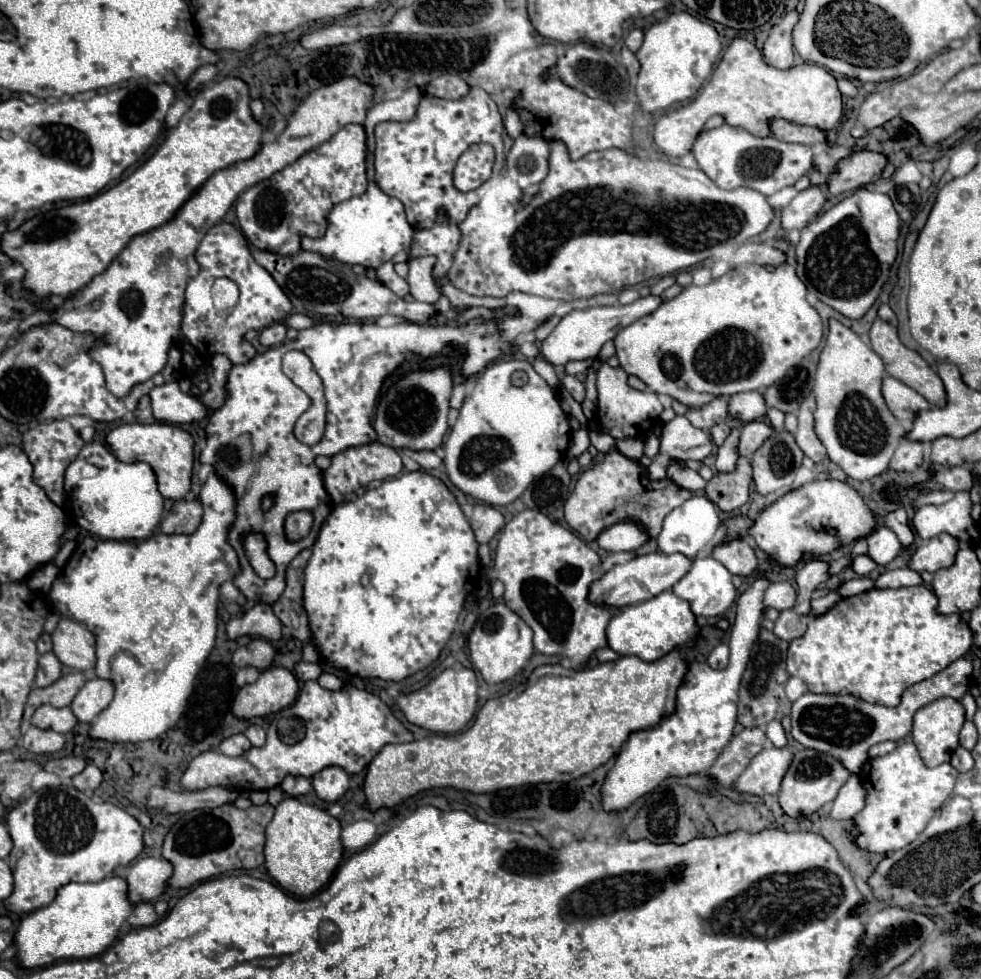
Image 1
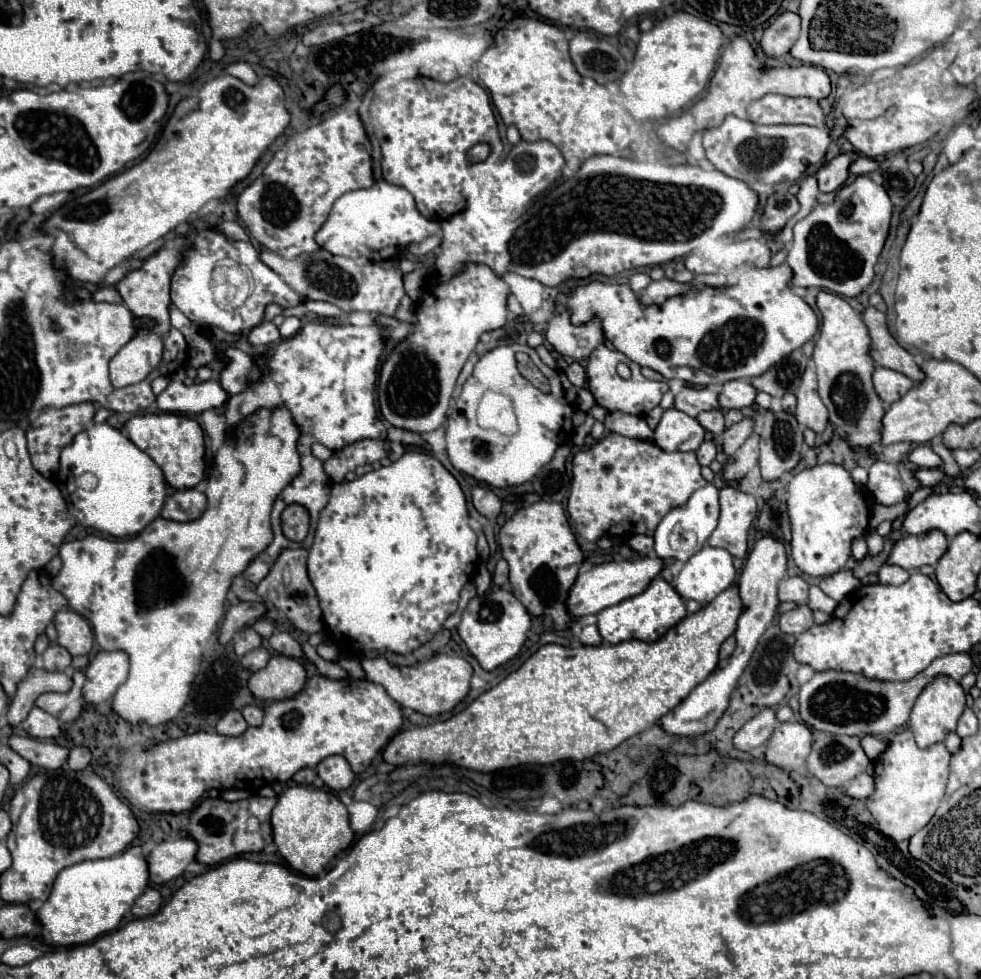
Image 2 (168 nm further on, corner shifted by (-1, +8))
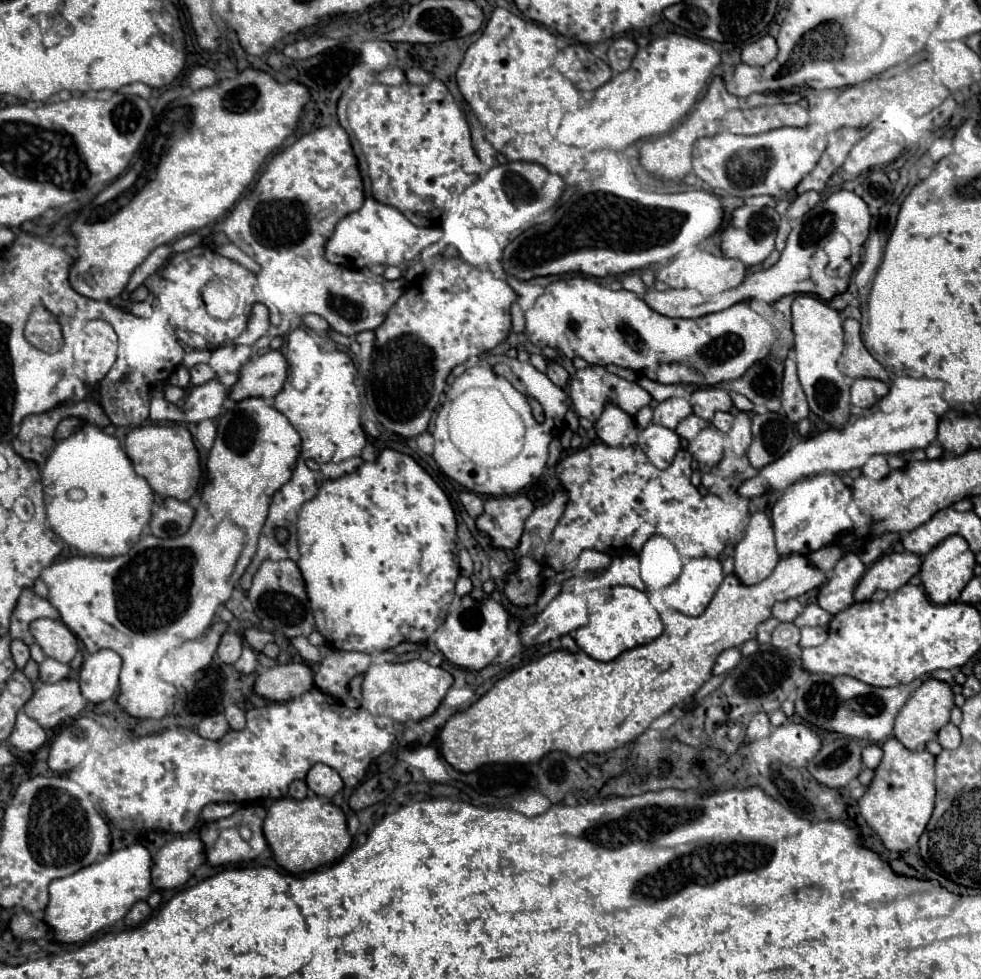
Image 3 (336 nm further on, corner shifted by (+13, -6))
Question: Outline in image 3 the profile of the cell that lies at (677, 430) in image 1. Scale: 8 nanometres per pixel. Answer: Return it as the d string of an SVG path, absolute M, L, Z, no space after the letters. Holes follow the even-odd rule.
M651 423L639 433L637 445L645 451L645 455L657 469L667 469L681 447L681 439L675 431Z

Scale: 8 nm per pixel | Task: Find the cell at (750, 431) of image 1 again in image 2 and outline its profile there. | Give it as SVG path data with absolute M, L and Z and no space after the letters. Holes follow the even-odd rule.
M745 417L743 421L739 421L739 423L727 427L727 429L717 437L717 439L721 441L723 453L725 453L725 455L733 455L733 453L745 443L745 439L753 433L753 425L755 425L755 423Z

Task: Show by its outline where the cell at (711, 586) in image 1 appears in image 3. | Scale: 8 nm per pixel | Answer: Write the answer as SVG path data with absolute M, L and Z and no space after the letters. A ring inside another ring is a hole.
M689 559L683 565L683 571L677 581L663 589L663 599L667 607L697 617L705 611L721 581L721 561Z

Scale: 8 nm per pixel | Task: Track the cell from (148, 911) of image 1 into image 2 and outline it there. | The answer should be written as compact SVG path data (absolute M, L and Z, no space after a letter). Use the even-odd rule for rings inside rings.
M149 887L145 889L145 893L135 901L131 913L135 917L147 917L147 915L153 915L161 909L163 905L163 899L161 899L161 893L155 889L155 887Z

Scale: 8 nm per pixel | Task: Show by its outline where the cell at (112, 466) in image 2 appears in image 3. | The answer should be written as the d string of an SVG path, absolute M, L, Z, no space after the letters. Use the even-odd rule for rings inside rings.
M85 425L73 435L69 435L67 439L59 441L59 445L49 455L47 463L41 469L41 485L43 485L43 495L45 495L49 527L67 545L87 555L99 555L99 557L125 555L139 541L143 527L151 519L149 509L153 509L155 495L149 489L149 483L133 471L133 465L129 457L125 455L121 443L113 435L103 433L95 425Z

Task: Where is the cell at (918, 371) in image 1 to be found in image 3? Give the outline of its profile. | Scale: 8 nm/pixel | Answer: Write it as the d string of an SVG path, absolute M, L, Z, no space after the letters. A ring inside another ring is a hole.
M847 319L843 323L843 329L845 329L845 351L843 357L839 359L841 373L851 379L871 377L889 383L889 373L885 371L885 367L877 363L877 359L873 359L869 351L865 351L865 345L861 341L861 323L855 319Z

